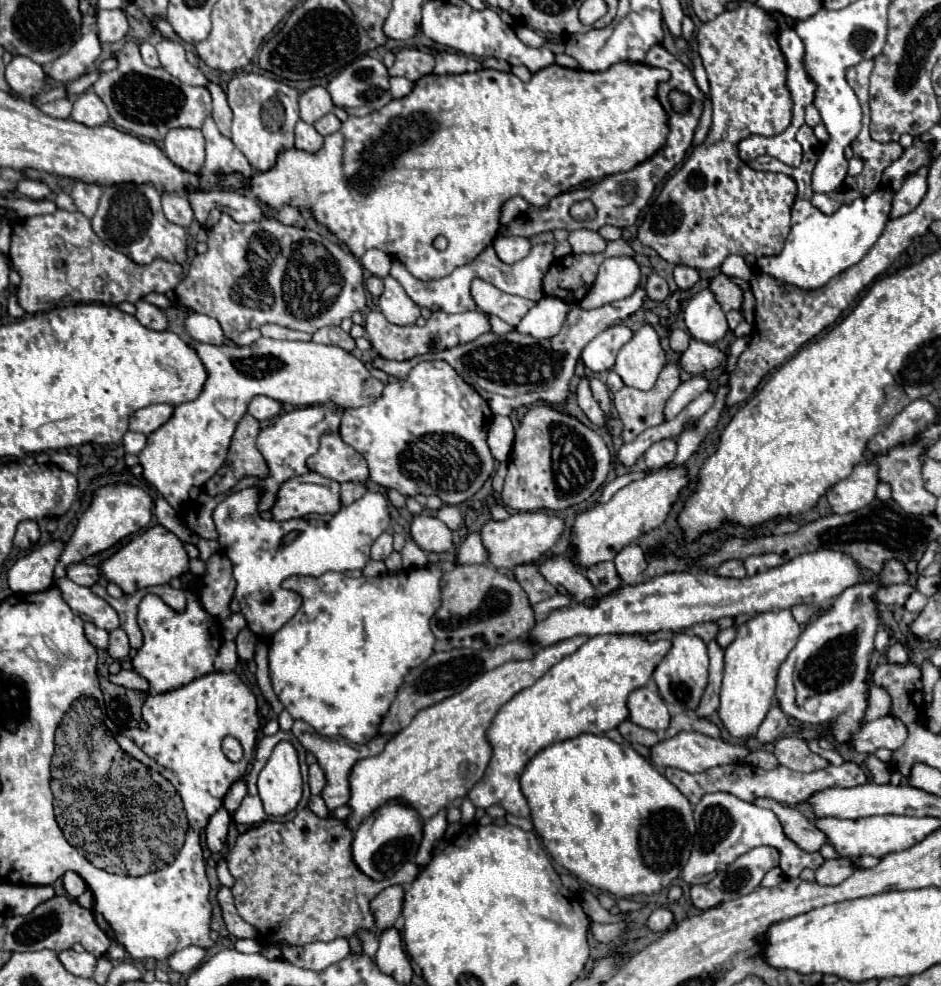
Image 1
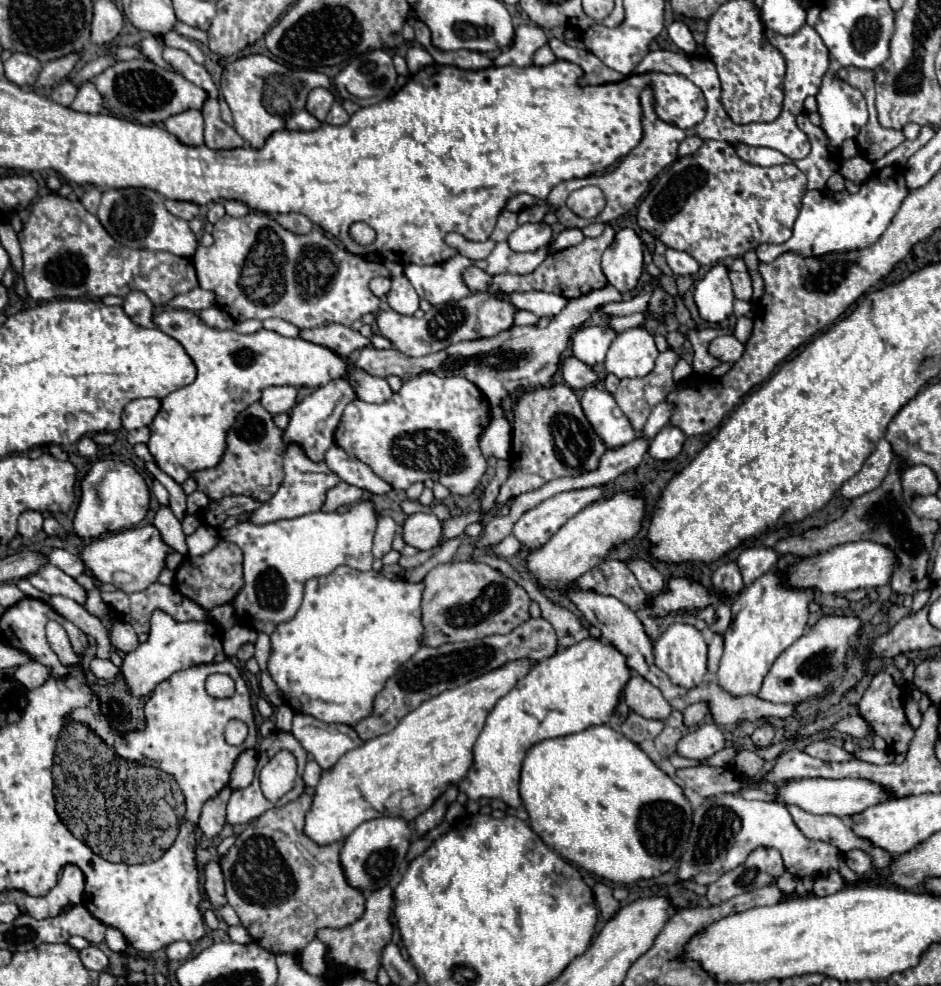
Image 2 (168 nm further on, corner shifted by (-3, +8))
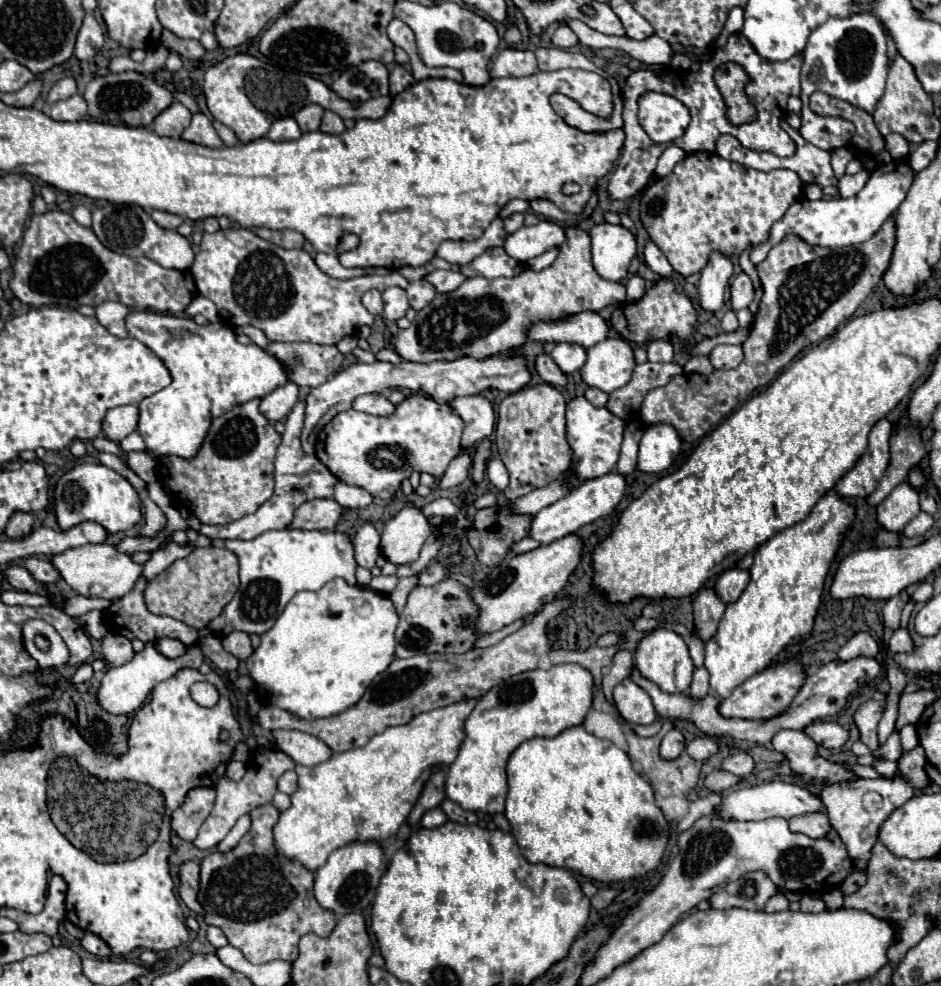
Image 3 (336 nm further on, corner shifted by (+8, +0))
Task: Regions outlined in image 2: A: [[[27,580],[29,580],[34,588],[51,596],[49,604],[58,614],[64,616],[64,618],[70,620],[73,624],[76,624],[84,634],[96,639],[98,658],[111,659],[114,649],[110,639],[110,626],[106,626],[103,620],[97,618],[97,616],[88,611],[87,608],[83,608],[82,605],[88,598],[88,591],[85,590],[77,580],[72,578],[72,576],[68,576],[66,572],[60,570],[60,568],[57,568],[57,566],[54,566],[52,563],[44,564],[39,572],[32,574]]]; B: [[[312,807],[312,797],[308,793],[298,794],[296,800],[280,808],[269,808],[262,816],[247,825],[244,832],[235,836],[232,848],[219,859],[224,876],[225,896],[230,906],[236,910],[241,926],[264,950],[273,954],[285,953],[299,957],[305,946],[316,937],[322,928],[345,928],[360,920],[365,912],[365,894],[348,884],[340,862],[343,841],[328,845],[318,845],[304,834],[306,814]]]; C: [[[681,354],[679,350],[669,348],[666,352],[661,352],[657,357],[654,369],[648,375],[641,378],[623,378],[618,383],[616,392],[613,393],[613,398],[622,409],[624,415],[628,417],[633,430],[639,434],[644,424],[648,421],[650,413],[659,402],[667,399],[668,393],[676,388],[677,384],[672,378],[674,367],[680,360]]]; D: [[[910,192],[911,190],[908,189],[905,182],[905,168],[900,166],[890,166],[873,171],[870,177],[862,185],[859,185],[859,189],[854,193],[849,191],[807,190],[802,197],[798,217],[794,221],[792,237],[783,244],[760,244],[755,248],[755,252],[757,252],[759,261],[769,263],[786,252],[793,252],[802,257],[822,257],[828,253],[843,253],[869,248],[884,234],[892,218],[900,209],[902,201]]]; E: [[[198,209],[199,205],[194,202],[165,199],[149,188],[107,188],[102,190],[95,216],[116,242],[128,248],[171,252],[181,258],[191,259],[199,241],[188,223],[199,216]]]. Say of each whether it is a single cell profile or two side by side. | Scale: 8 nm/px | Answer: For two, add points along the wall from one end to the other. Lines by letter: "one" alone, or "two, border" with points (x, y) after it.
A: two, border (51, 596), (63, 595), (81, 605)
B: one
C: one
D: one
E: two, border (165, 199), (163, 203), (170, 212), (188, 221)

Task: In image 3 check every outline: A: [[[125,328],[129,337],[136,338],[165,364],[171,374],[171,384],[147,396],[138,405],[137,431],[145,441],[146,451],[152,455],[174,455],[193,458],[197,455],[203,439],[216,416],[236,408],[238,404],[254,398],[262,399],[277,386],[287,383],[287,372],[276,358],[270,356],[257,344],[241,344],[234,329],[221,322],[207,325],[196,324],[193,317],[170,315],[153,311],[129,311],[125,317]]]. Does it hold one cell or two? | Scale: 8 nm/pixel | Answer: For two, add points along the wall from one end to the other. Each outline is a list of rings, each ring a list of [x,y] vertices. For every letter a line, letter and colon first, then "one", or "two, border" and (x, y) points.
A: one

